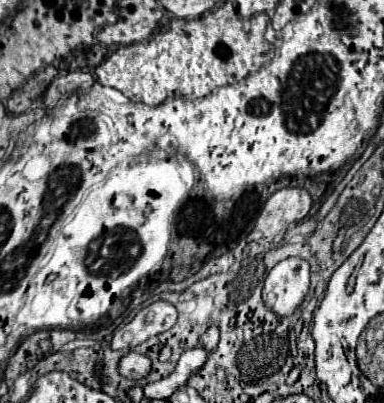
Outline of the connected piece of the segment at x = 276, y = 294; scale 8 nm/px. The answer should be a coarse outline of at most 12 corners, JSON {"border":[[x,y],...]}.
{"border":[[285,258],[263,286],[263,302],[295,314],[309,292],[309,262]]}

